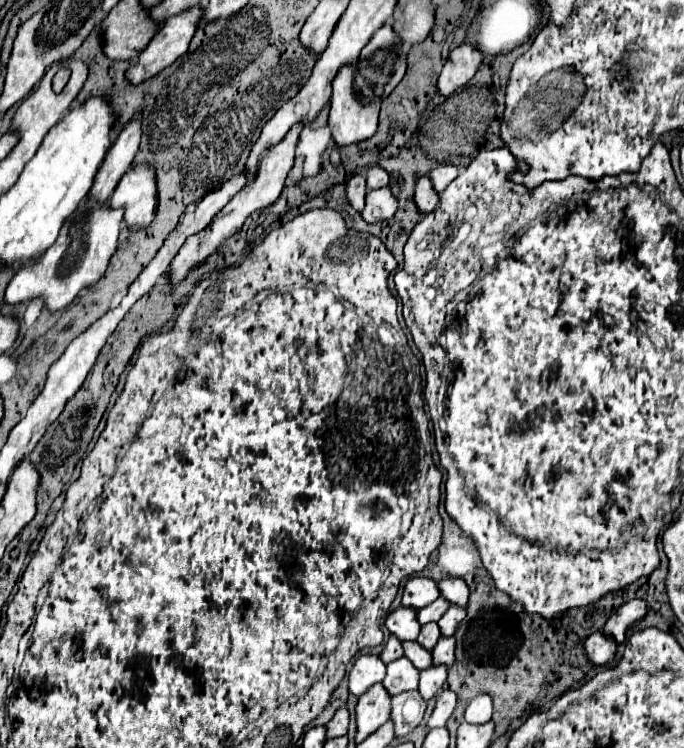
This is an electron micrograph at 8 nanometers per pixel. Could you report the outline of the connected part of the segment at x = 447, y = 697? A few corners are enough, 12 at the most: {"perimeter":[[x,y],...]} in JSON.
{"perimeter":[[440,692],[426,728],[442,728],[456,706],[456,694]]}

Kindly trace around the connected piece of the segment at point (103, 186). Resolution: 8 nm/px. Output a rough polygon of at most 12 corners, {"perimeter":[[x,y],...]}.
{"perimeter":[[132,118],[100,166],[90,194],[108,202],[140,144]]}

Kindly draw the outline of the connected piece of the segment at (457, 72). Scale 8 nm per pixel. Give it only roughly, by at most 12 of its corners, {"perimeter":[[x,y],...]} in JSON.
{"perimeter":[[472,44],[454,48],[438,76],[438,94],[466,86],[482,64]]}

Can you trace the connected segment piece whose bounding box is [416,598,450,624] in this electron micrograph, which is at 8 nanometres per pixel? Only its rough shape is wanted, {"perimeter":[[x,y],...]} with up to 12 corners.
{"perimeter":[[436,598],[418,610],[420,624],[438,622],[448,610],[448,602]]}

